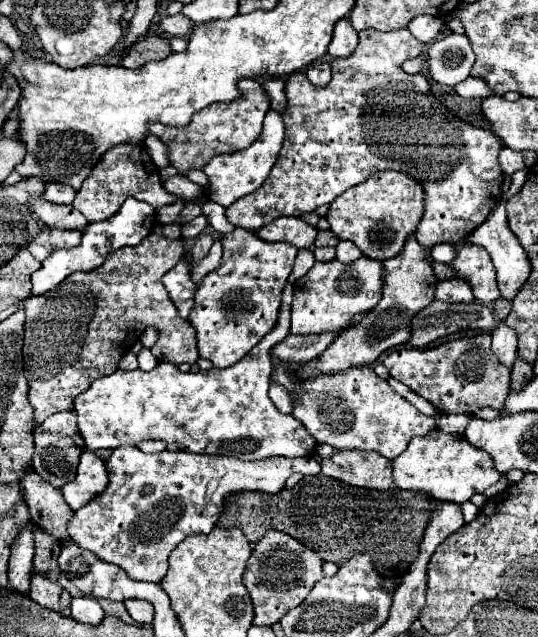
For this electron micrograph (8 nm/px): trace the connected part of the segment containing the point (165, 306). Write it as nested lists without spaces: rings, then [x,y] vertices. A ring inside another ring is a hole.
[[[158,223],[146,239],[142,239],[140,245],[134,247],[122,247],[118,251],[112,251],[102,267],[88,271],[88,273],[74,273],[66,277],[58,287],[52,291],[46,291],[38,297],[28,297],[24,301],[24,313],[26,313],[26,335],[24,335],[24,375],[30,385],[30,401],[34,407],[34,415],[38,425],[58,413],[58,411],[70,411],[72,401],[76,395],[84,393],[92,381],[98,377],[110,375],[118,369],[118,361],[122,355],[132,349],[132,345],[138,341],[142,331],[146,327],[158,329],[158,340],[155,349],[151,350],[158,361],[180,365],[180,363],[196,363],[196,335],[188,321],[182,321],[176,307],[172,305],[168,291],[160,283],[164,273],[168,273],[184,255],[184,245],[180,239],[172,241],[162,235],[162,225]]]

